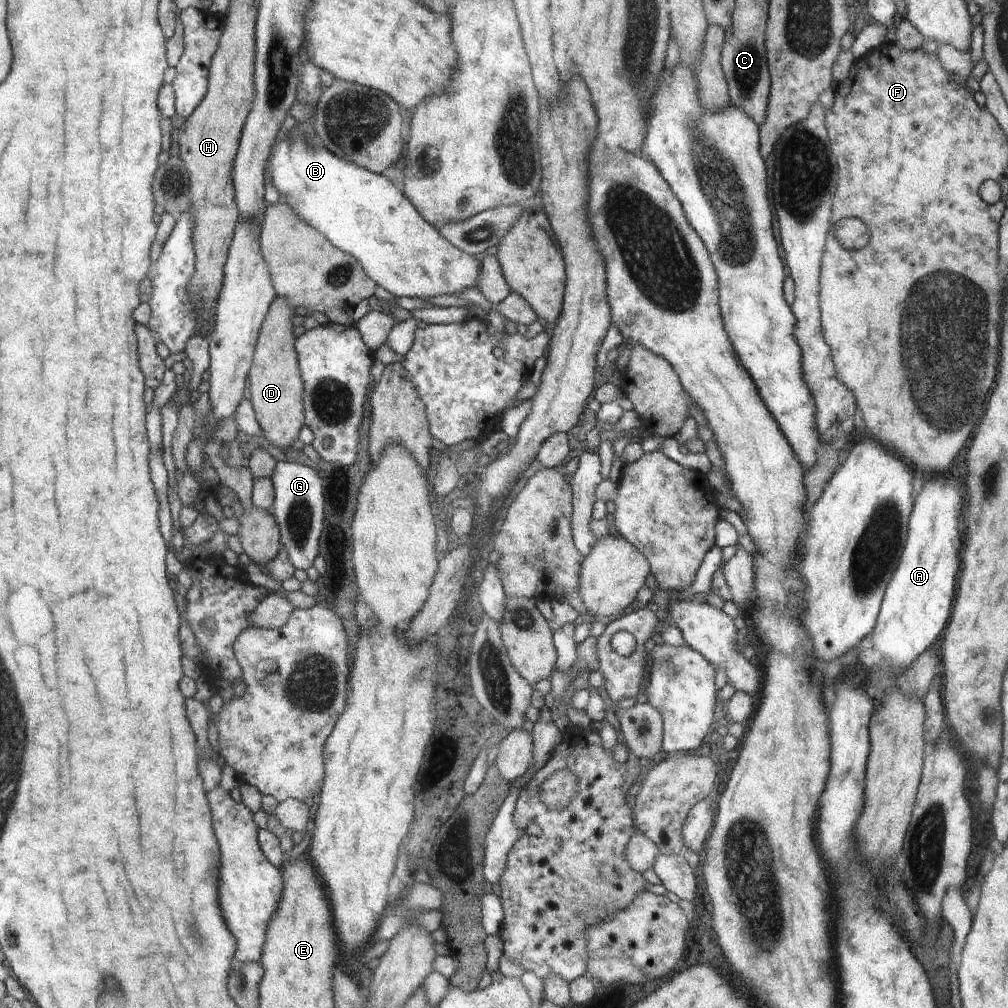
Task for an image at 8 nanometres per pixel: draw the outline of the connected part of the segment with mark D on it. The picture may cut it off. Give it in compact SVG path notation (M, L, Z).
M278 297L271 304L259 332L258 346L255 347L254 362L251 364L251 404L259 421L264 439L278 448L292 446L300 428L304 426L302 414L302 376L298 350L294 350L292 336L292 308Z

